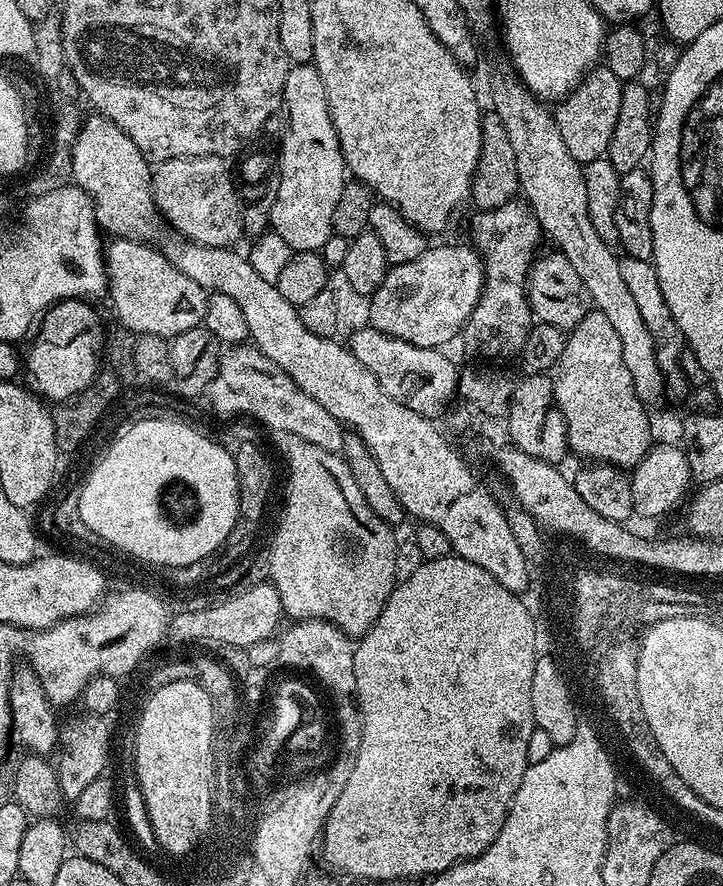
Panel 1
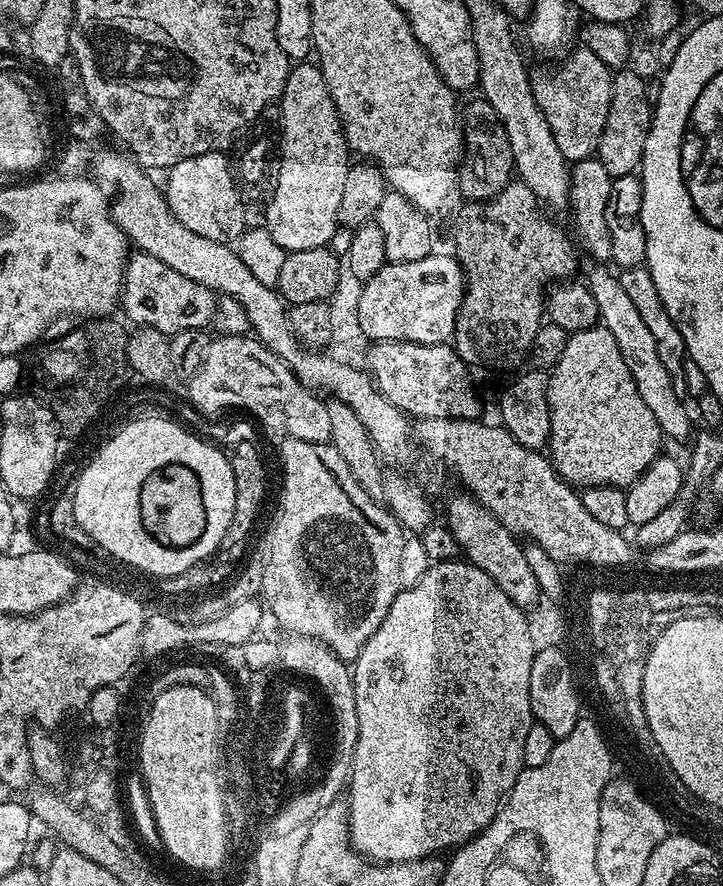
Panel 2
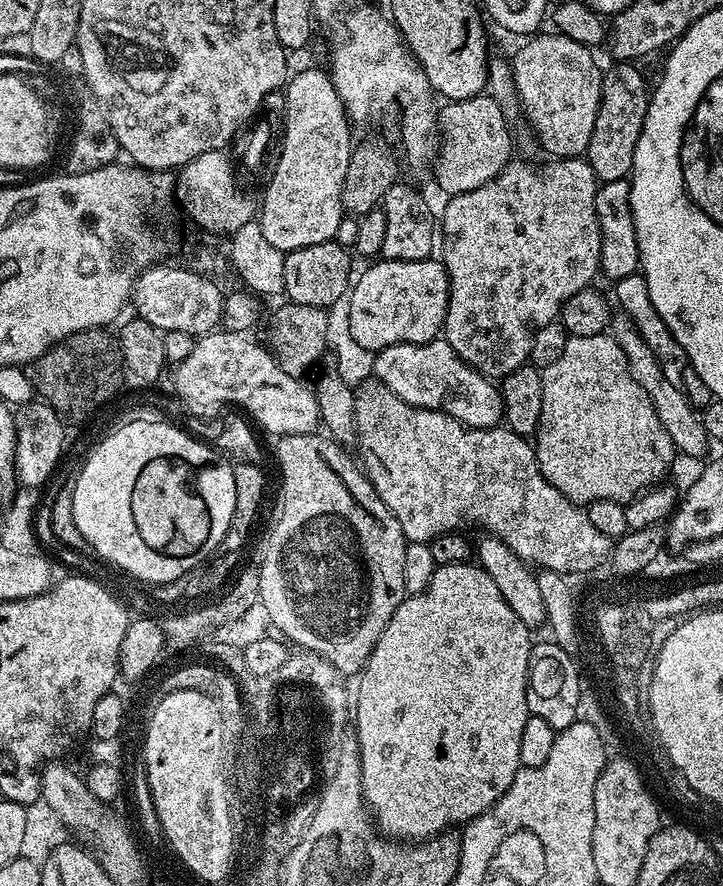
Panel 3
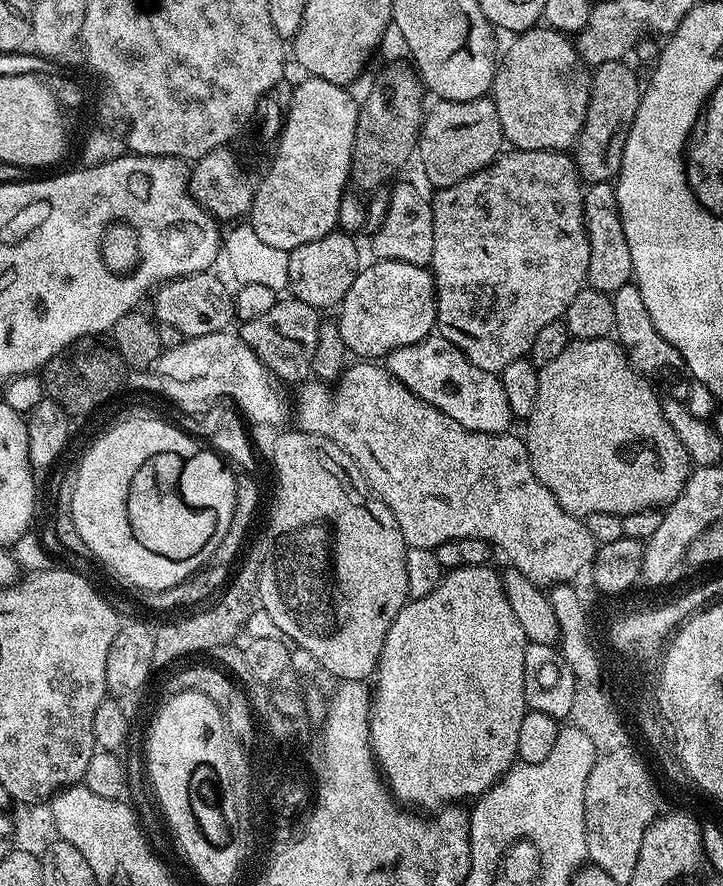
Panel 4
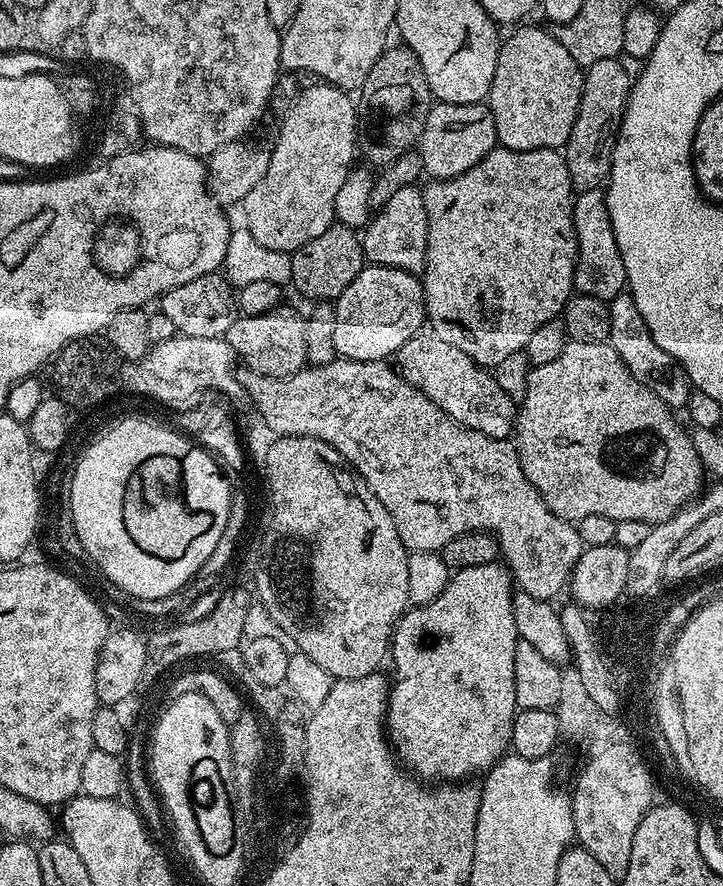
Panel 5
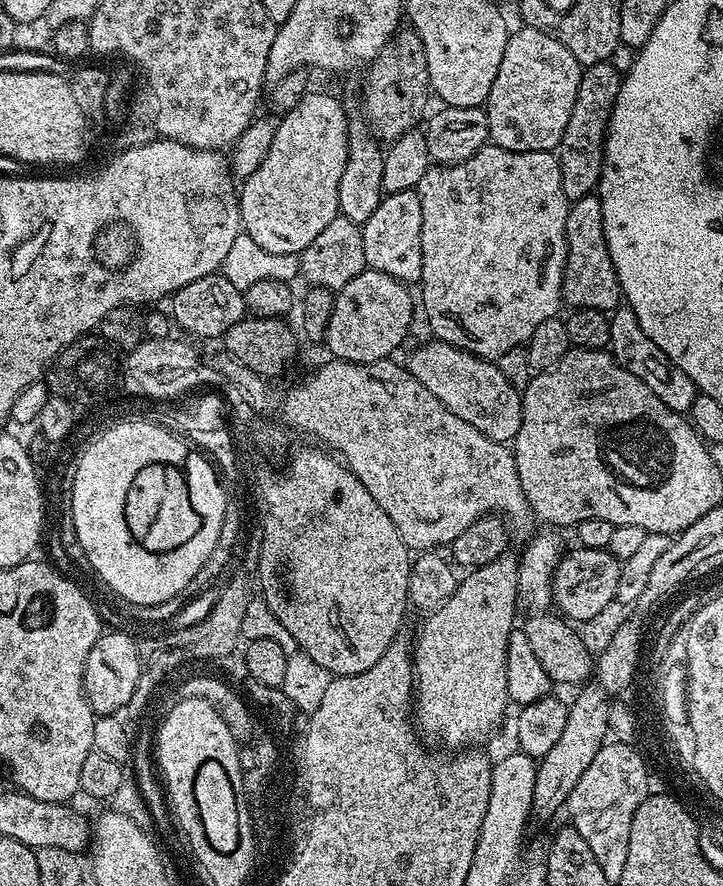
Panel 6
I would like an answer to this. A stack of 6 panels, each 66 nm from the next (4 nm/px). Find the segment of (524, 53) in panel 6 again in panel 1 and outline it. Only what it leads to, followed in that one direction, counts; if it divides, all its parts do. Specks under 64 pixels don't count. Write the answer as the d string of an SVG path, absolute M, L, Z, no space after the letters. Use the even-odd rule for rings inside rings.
M597 66L581 80L570 95L555 105L556 125L566 142L566 150L574 154L581 166L607 157L610 138L614 138L614 126L618 126L618 110L622 110L622 90L624 84L614 71L605 66Z

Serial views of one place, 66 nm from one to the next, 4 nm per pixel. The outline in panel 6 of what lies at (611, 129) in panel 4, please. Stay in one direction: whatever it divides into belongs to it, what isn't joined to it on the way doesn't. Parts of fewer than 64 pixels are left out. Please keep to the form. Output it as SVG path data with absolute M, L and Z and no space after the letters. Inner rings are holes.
M603 60L587 65L580 73L574 110L570 110L570 122L566 122L566 134L562 134L558 149L562 190L570 202L593 195L600 182L604 165L604 135L608 133L608 119L614 110L622 79L621 69L616 69L614 65L615 63Z

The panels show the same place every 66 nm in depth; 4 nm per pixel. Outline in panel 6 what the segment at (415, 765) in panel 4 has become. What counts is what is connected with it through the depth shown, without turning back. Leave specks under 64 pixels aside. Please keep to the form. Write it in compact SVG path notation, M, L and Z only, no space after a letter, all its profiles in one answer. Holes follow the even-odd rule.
M512 550L505 552L498 558L494 558L490 562L486 562L480 568L471 569L467 573L468 576L459 581L454 590L454 594L450 594L450 598L446 598L446 602L442 602L442 606L438 606L433 612L427 613L423 617L424 625L420 628L420 633L416 636L416 644L412 648L412 667L414 669L414 724L418 729L419 735L430 740L437 740L440 744L445 744L448 750L468 750L473 746L480 746L480 743L499 726L504 720L504 711L510 708L508 699L508 691L506 690L506 646L510 634L514 630L512 619L518 613L518 601L516 599L516 591L518 590L518 566L520 565L517 553Z

